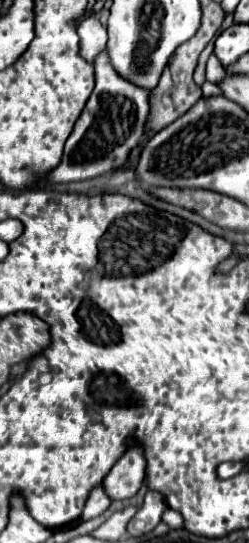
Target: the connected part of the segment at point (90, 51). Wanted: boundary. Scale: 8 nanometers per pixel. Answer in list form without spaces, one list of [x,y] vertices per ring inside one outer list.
[[[90,17],[78,27],[78,35],[80,35],[82,57],[92,63],[94,57],[106,47],[106,29],[100,25],[96,17]]]

